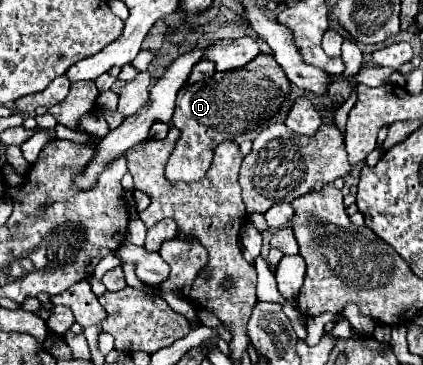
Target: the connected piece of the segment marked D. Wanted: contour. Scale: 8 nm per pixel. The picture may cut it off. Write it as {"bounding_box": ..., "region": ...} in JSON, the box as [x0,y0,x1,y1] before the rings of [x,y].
{"bounding_box":[166,54,290,182],"region":[[[260,54],[254,62],[246,64],[246,68],[230,70],[230,72],[218,72],[214,78],[206,78],[202,82],[184,86],[178,92],[176,98],[176,110],[172,124],[182,132],[180,140],[166,164],[166,178],[170,182],[196,182],[202,176],[206,176],[210,162],[212,162],[212,150],[224,140],[236,140],[244,136],[250,130],[258,130],[262,124],[266,124],[282,106],[286,96],[290,94],[290,80],[286,80],[284,70],[274,62],[274,56]]]}

